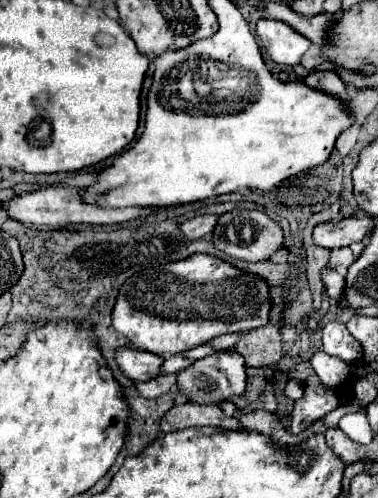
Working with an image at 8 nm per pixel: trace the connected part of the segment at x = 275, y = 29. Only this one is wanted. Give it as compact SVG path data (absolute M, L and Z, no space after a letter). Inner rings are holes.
M260 18L256 24L256 34L266 46L270 58L280 66L296 66L300 56L310 48L310 42L302 34L280 20Z

